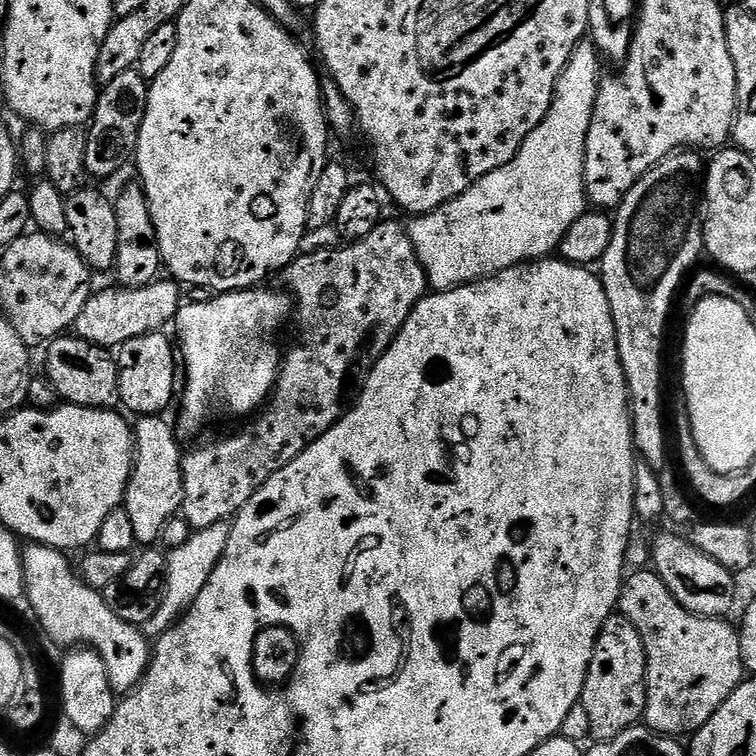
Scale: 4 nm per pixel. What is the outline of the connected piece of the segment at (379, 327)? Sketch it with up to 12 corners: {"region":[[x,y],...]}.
{"region":[[407,227],[297,255],[266,407],[184,452],[182,518],[231,521],[329,432],[429,291]]}

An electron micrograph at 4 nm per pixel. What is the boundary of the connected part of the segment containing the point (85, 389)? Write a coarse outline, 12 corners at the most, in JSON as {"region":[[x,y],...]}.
{"region":[[75,334],[47,345],[43,375],[61,401],[111,409],[113,353]]}

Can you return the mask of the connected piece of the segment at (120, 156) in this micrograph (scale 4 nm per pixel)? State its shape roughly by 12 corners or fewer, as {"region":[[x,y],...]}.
{"region":[[136,68],[103,85],[87,125],[89,177],[136,155],[148,85]]}

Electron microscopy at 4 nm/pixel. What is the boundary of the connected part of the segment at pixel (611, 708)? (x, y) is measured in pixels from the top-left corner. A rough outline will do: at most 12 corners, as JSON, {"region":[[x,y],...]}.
{"region":[[624,616],[606,618],[579,703],[593,741],[644,715],[646,654]]}

